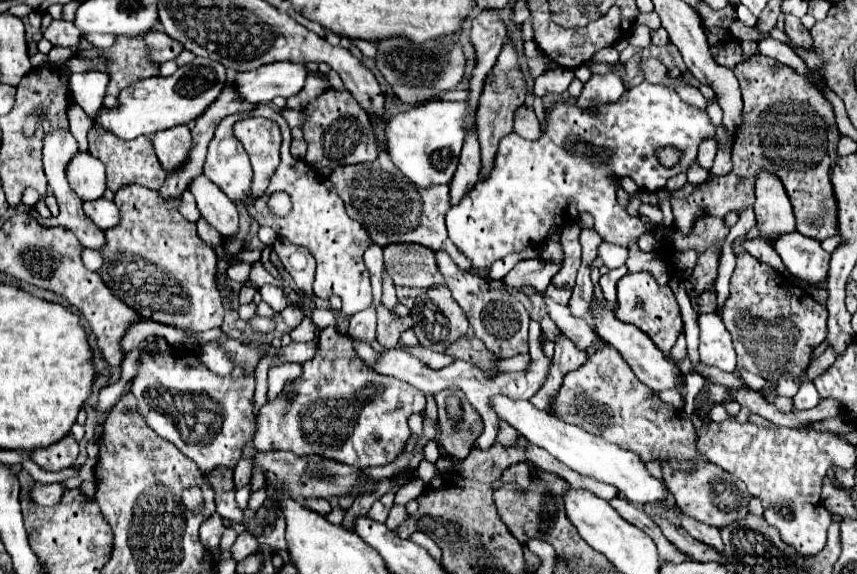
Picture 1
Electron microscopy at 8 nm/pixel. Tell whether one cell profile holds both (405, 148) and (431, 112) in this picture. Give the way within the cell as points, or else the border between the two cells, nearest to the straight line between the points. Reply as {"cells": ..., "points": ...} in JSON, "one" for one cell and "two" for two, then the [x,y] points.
{"cells":"one","points":[[421,135]]}

